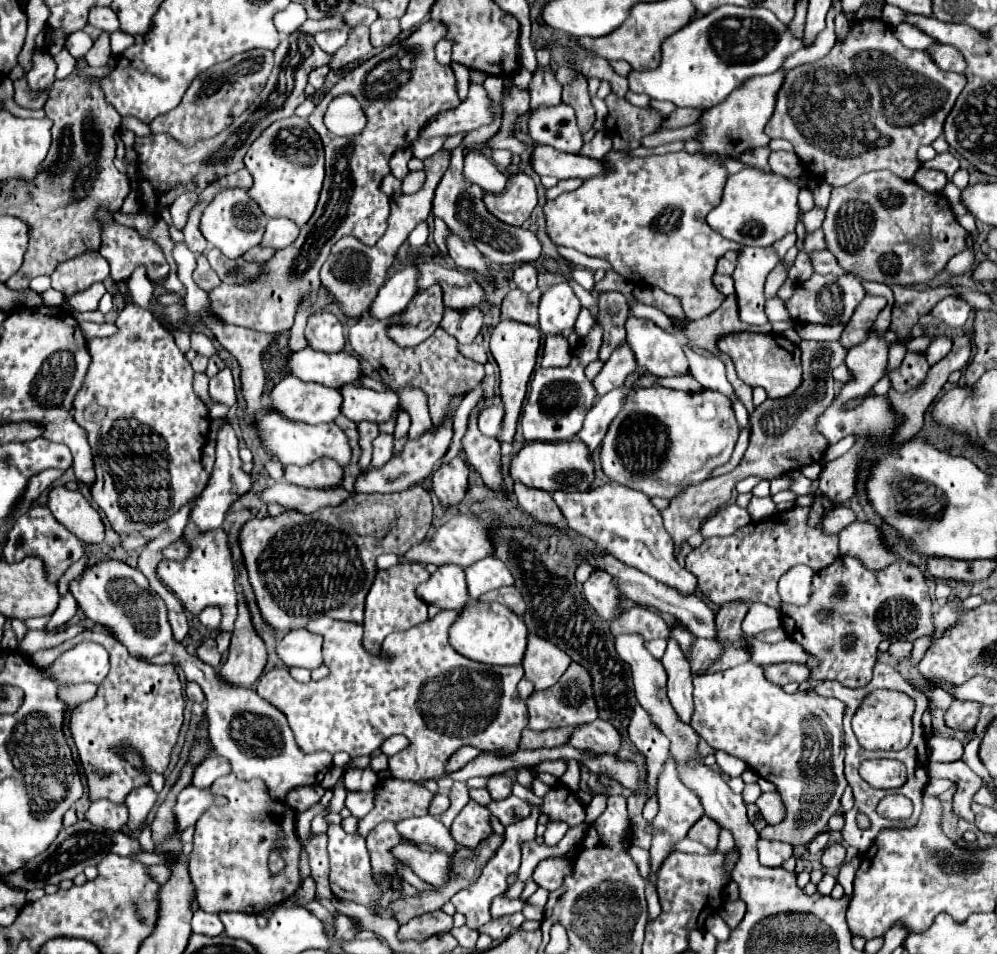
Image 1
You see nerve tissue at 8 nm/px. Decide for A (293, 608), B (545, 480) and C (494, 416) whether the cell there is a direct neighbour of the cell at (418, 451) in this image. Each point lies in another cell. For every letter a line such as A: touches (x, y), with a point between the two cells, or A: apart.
A: touches (410, 486)
B: apart
C: apart

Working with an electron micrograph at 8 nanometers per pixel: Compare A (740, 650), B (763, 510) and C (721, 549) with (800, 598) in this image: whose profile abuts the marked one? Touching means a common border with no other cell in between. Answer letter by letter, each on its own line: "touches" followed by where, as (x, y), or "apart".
A: apart
B: apart
C: touches (786, 572)

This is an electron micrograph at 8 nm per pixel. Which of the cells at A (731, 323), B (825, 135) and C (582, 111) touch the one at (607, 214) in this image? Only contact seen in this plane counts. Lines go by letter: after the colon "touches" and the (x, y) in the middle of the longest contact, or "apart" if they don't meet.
A: touches (707, 314)
B: touches (774, 108)
C: apart

